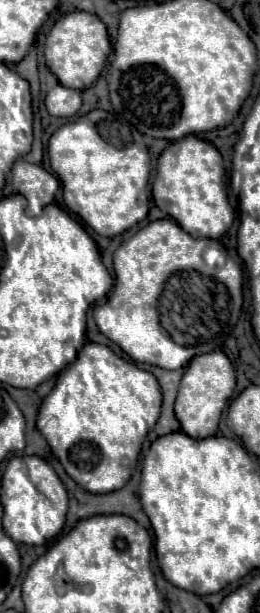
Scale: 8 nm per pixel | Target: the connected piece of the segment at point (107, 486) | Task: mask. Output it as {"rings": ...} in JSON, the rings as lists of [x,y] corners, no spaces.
{"rings":[[[85,343],[75,367],[73,363],[65,367],[55,389],[45,397],[37,429],[75,483],[91,493],[109,493],[129,481],[131,459],[139,457],[145,435],[157,423],[161,399],[161,387],[153,373],[119,357],[107,345]]]}

